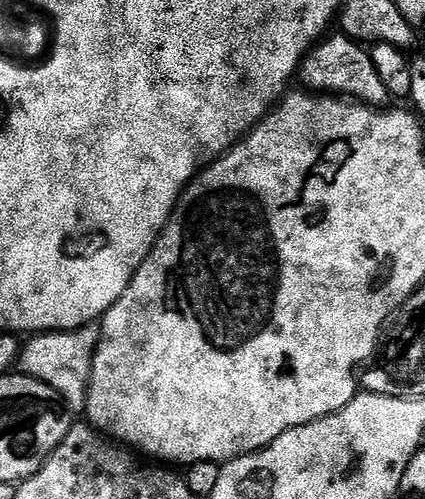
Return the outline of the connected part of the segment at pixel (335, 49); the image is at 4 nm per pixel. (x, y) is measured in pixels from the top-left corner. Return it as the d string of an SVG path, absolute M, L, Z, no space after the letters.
M339 31L325 36L315 47L309 49L308 56L300 62L298 81L308 91L321 95L339 95L362 105L384 107L390 98L377 69L372 62L372 54L359 41L351 41Z

